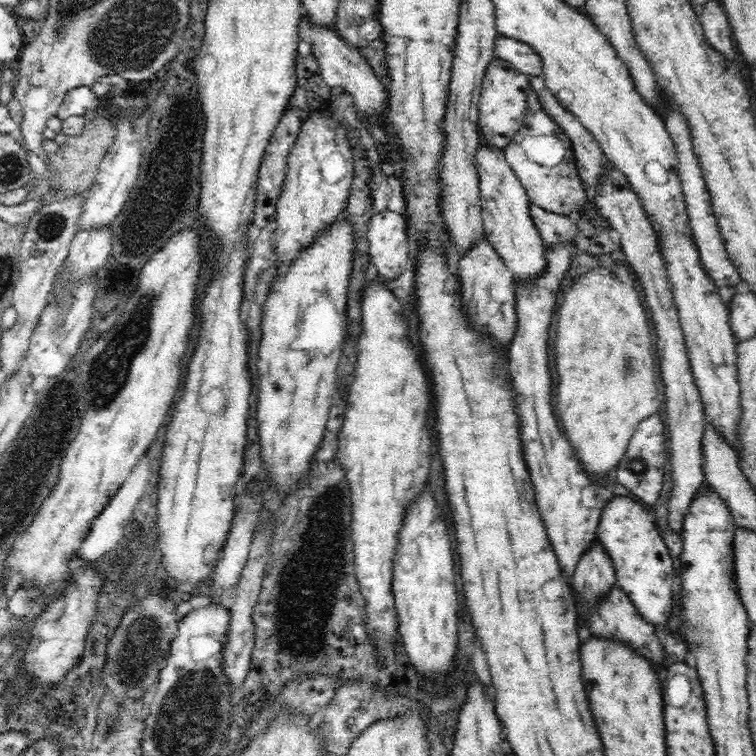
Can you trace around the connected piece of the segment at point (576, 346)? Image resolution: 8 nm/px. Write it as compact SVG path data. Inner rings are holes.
M627 263L599 264L577 278L559 310L555 348L560 382L555 414L584 470L594 480L608 478L608 472L624 456L638 423L662 408L654 378L650 324L638 290Z

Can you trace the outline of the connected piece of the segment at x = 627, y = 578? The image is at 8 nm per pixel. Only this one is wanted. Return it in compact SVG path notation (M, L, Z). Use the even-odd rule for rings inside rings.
M616 496L610 500L602 512L602 520L598 526L598 540L606 548L606 552L614 560L616 568L616 584L634 603L638 614L648 623L658 628L668 624L668 618L674 608L672 594L672 575L676 570L672 567L672 558L668 547L662 542L662 536L654 522L648 518L646 510L628 496Z

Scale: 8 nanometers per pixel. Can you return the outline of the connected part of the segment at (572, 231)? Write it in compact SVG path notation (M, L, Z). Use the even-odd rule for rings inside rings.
M532 203L529 206L529 213L545 245L553 247L560 243L574 244L577 228L570 217L544 210Z

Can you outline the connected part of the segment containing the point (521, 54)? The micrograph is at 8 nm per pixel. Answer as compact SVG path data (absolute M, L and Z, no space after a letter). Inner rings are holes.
M499 34L495 40L495 56L510 62L516 70L527 76L543 75L542 57L526 42L519 42Z

